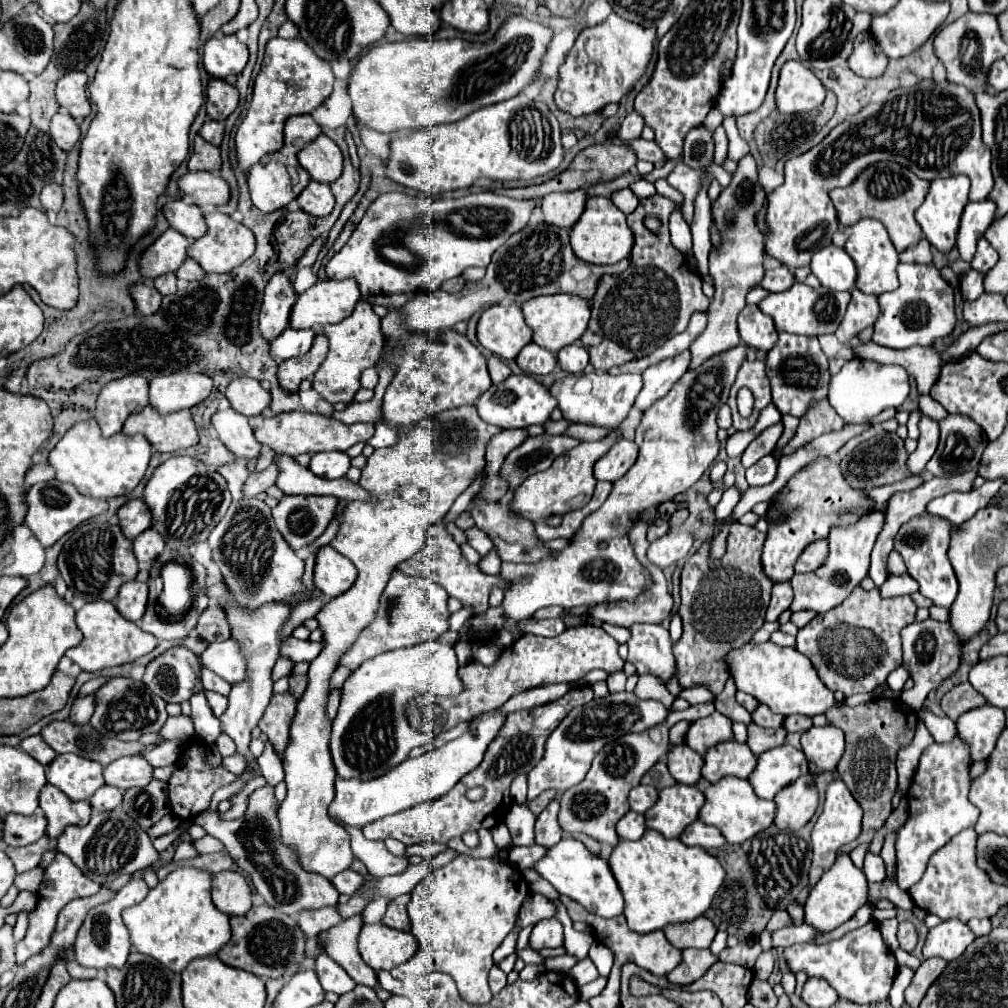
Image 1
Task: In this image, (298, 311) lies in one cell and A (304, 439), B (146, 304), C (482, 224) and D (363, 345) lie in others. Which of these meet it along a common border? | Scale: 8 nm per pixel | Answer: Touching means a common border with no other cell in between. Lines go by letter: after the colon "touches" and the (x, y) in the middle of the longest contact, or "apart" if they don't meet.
A: apart
B: apart
C: touches (348, 278)
D: touches (343, 319)

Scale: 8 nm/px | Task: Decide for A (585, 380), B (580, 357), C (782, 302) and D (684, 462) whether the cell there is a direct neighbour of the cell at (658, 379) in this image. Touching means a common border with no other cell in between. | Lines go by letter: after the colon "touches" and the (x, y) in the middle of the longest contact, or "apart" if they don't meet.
A: touches (640, 390)
B: apart
C: apart
D: touches (666, 392)

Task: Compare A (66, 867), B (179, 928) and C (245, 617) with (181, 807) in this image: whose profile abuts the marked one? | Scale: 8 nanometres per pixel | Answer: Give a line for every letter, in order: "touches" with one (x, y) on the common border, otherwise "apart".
A: apart
B: apart
C: touches (217, 789)

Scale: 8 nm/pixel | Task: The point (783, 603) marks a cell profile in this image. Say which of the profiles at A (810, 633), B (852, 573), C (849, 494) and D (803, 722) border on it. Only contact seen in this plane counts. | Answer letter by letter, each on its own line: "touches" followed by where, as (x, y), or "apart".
A: apart
B: touches (793, 594)
C: touches (783, 581)
D: apart

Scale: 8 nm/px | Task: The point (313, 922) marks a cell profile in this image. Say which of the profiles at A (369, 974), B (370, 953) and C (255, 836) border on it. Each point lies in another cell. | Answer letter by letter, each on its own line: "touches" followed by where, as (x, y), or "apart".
A: touches (330, 928)
B: apart
C: touches (318, 908)

